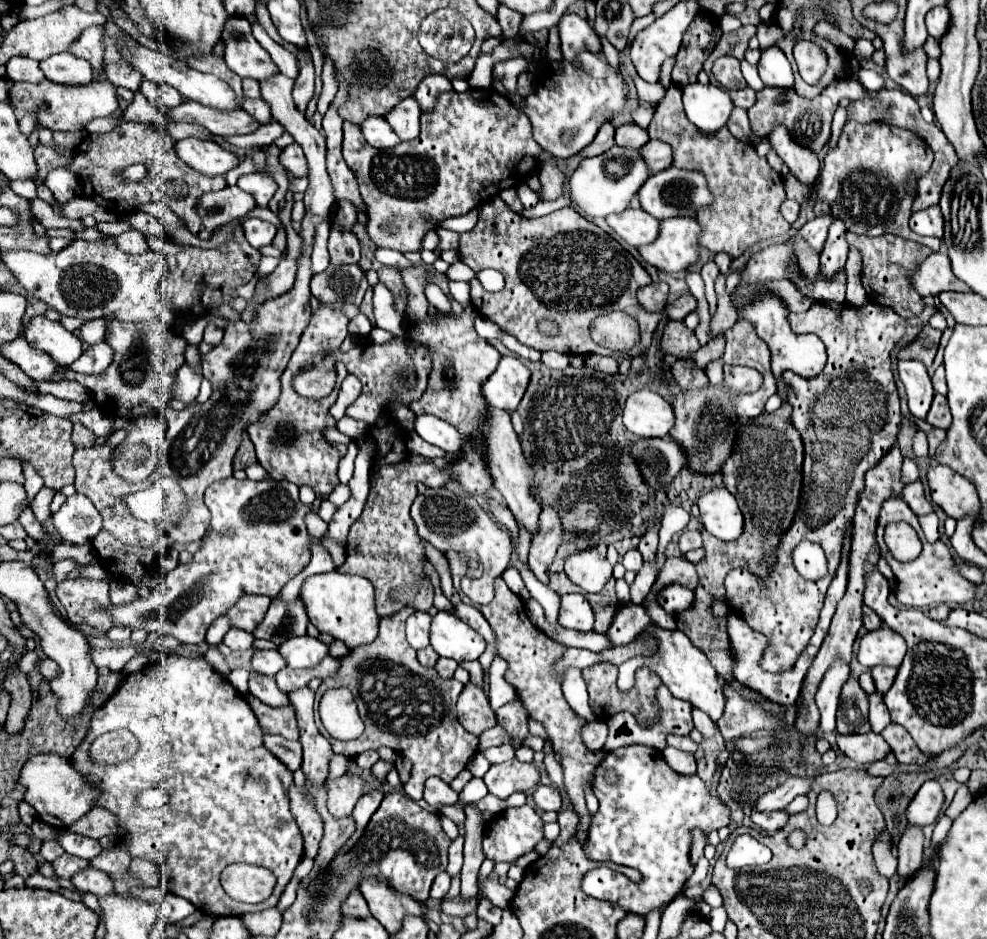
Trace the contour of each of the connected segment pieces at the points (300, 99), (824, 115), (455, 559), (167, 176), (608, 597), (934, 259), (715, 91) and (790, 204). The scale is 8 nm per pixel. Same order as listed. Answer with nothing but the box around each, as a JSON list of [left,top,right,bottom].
[[292,48,314,114],[748,78,868,152],[446,552,470,604],[36,122,226,240],[584,578,622,632],[910,252,970,296],[682,84,734,132],[780,200,800,224]]

